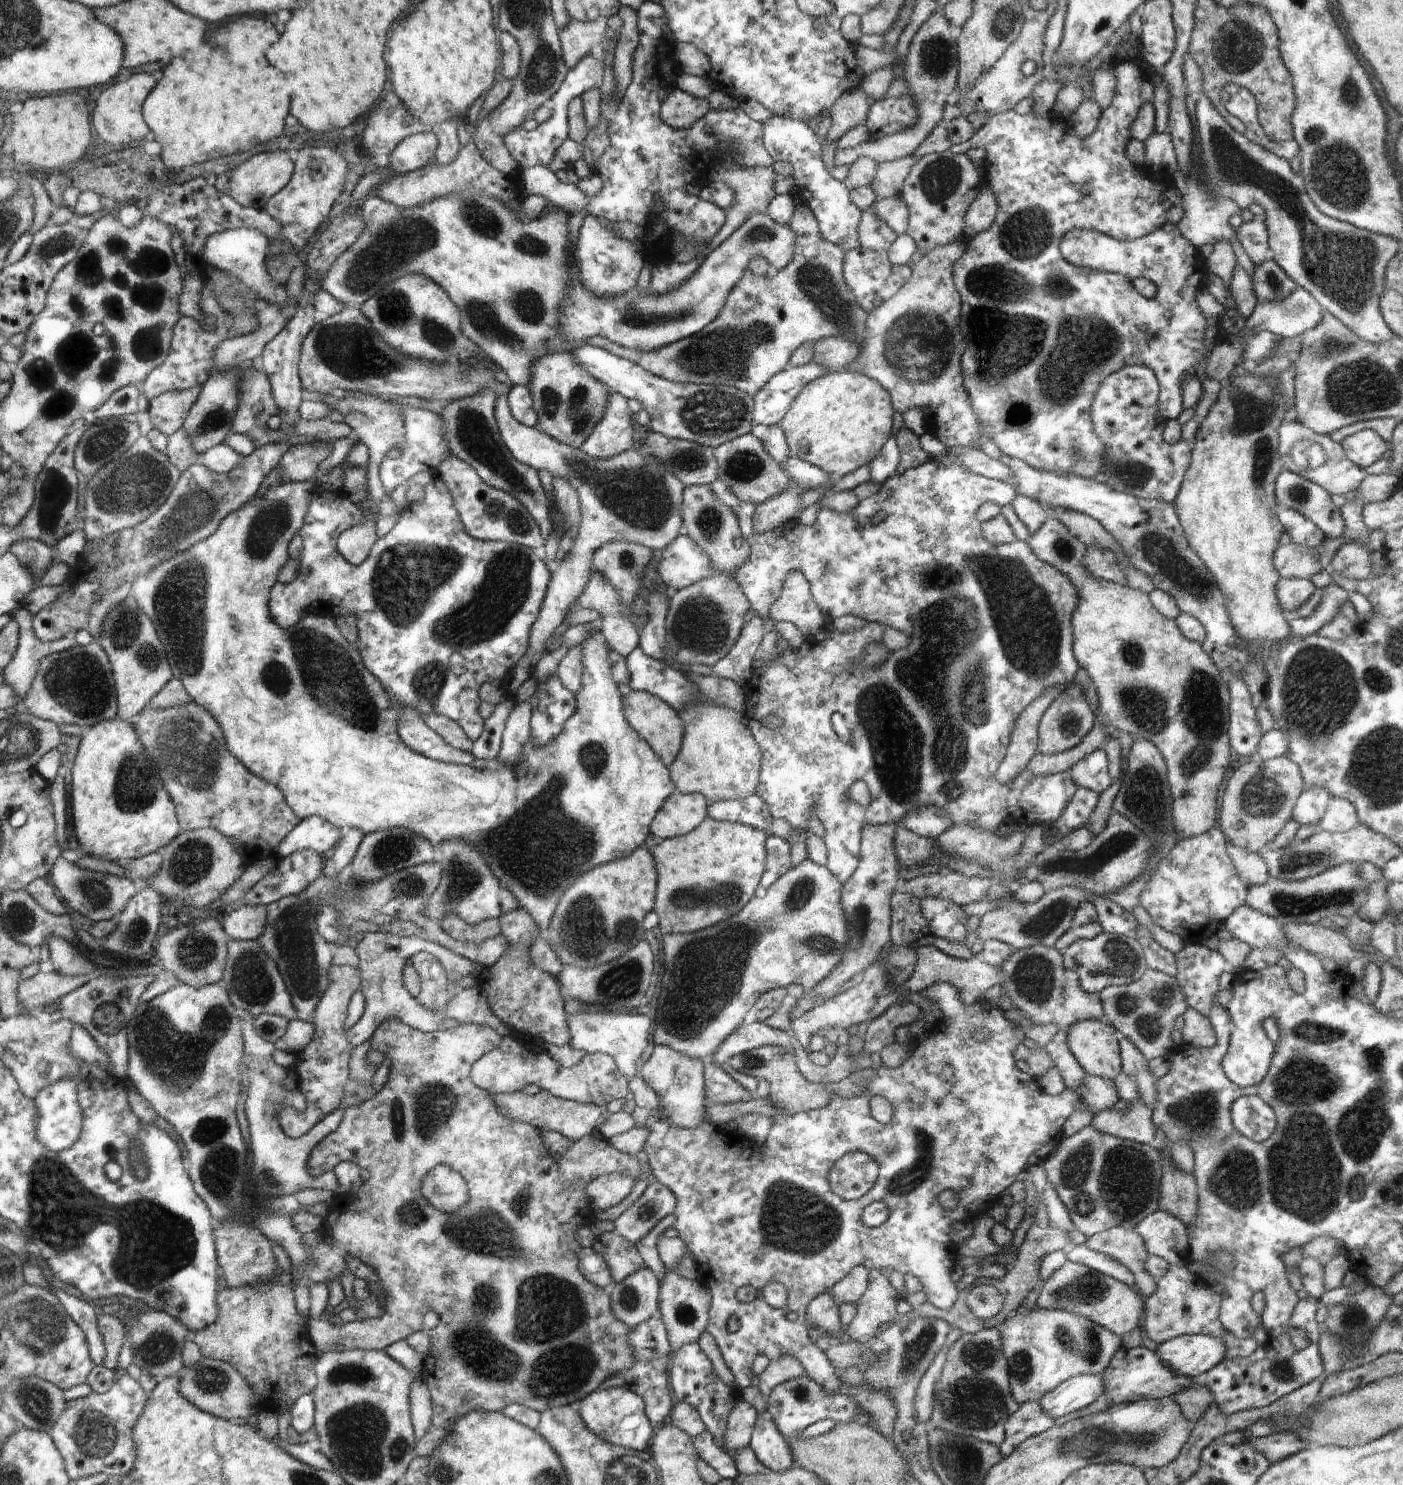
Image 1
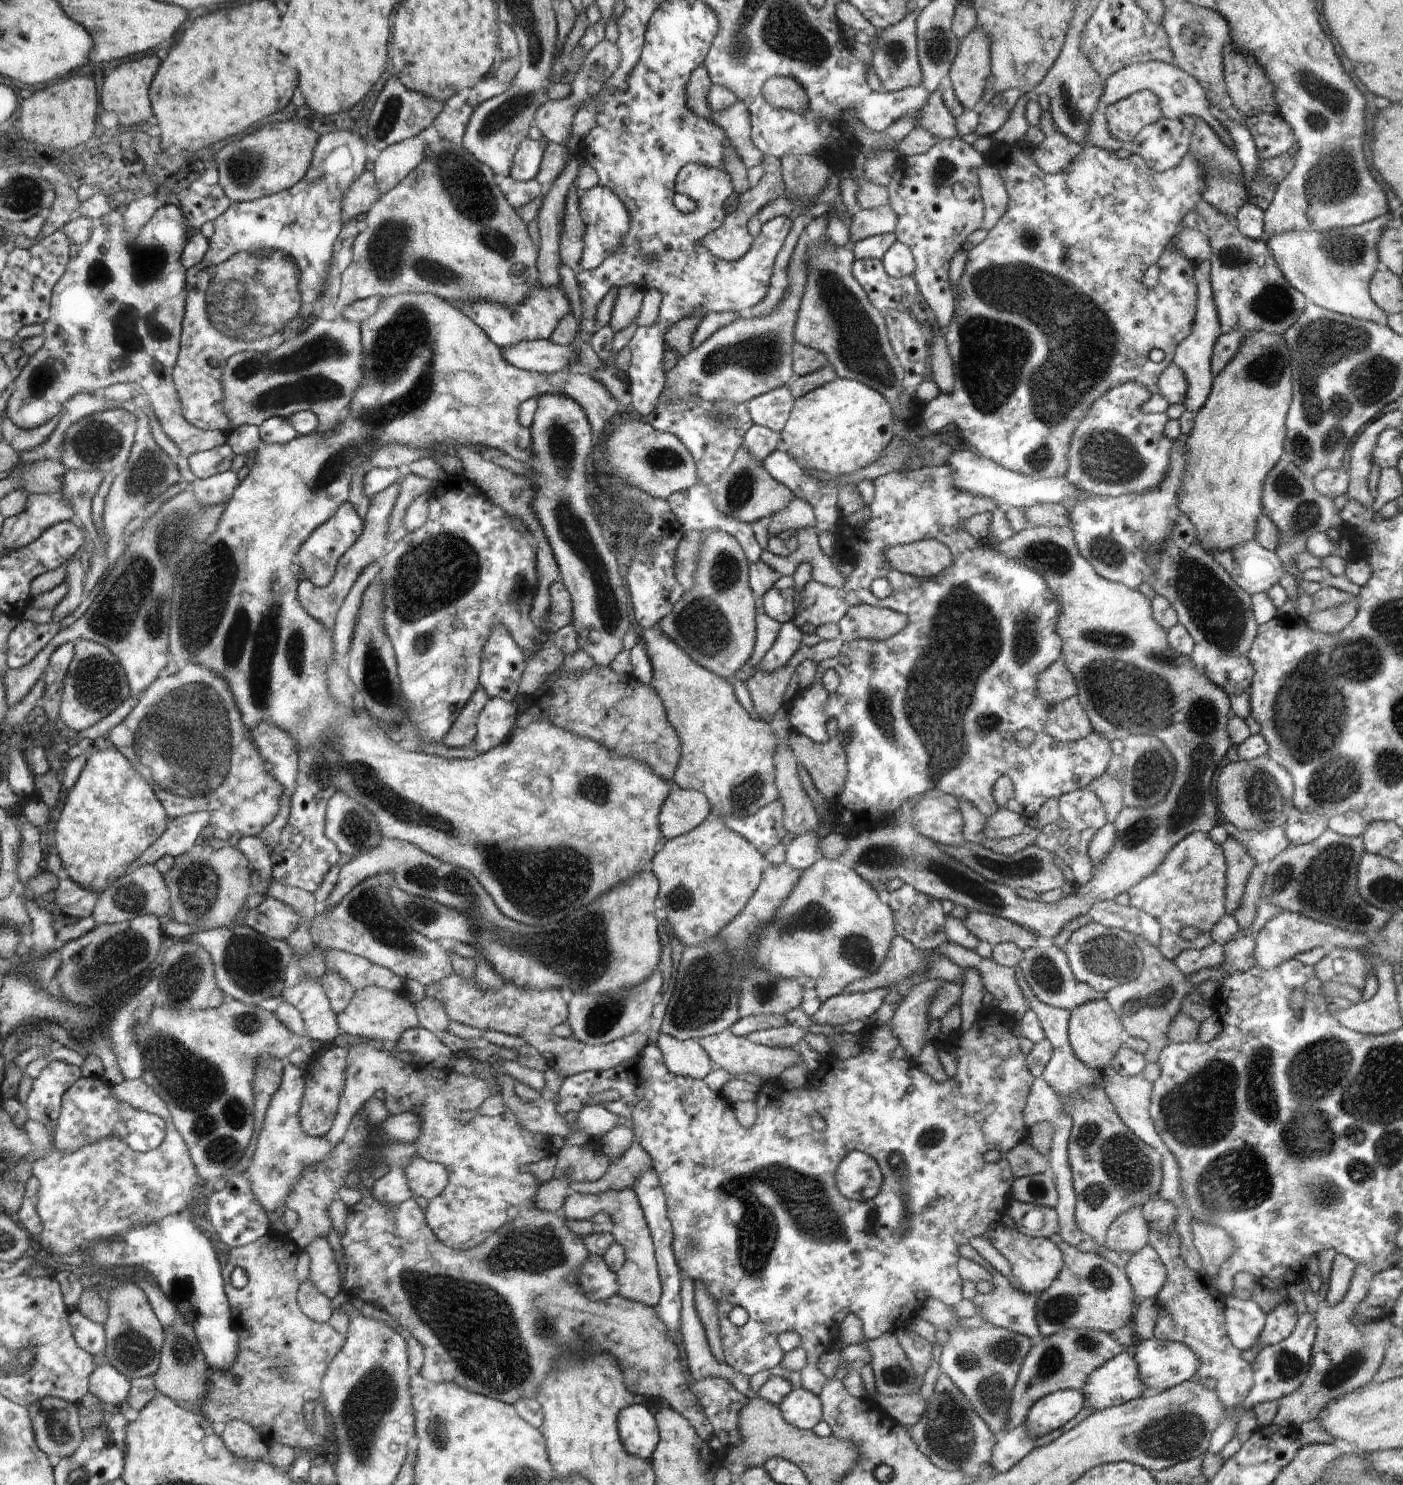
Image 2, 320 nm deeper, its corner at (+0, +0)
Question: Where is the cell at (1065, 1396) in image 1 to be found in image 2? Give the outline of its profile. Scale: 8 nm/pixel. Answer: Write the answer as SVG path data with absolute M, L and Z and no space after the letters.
M1065 1389L1048 1394L1030 1408L1026 1428L1036 1439L1057 1431L1082 1410L1084 1402L1087 1401L1080 1390Z

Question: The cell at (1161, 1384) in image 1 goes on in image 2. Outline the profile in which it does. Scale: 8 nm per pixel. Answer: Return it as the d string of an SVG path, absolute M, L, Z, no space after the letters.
M1124 1352L1114 1356L1108 1362L1102 1364L1100 1368L1094 1370L1081 1392L1095 1411L1102 1411L1141 1397L1146 1388L1144 1382L1141 1382L1140 1370L1138 1370L1136 1360Z

